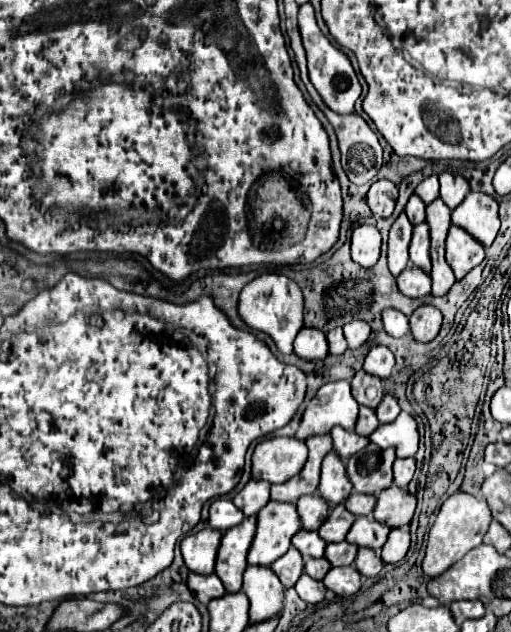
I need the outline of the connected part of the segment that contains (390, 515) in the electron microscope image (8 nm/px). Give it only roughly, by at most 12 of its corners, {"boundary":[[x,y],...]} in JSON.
{"boundary":[[389,487],[377,495],[375,519],[403,527],[417,499]]}

